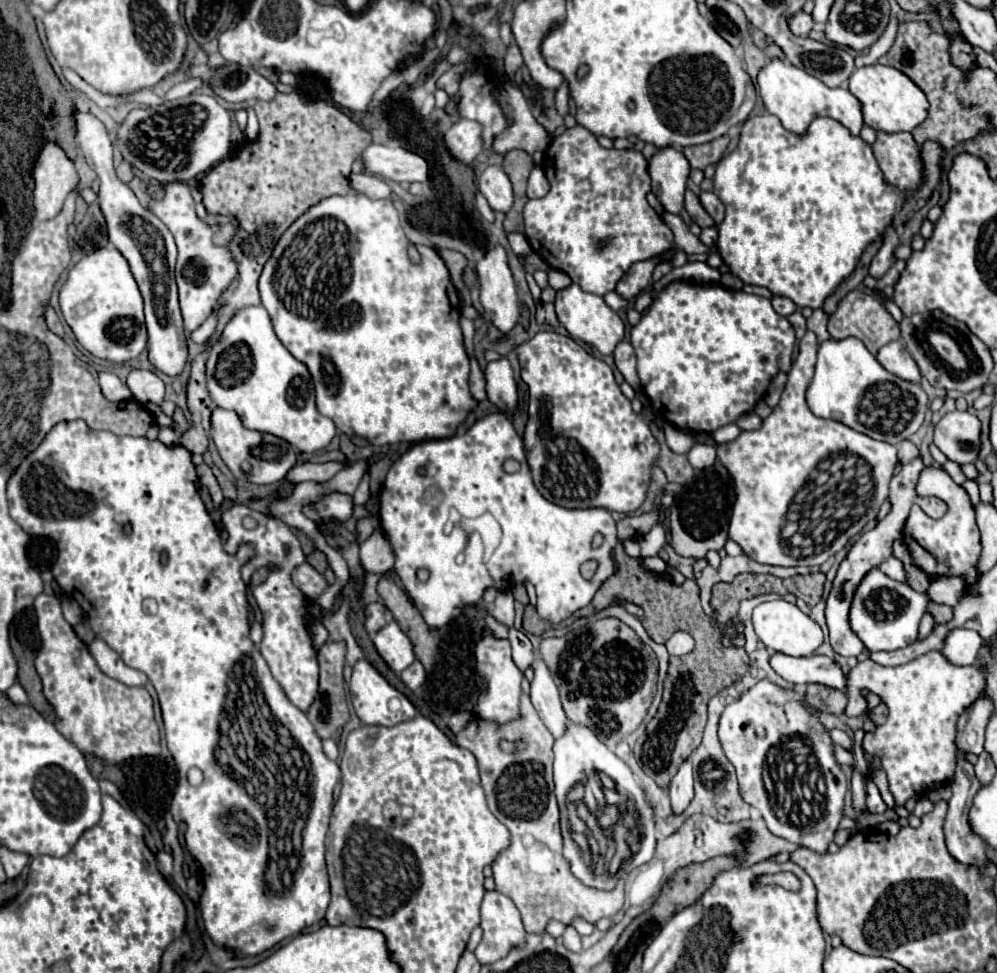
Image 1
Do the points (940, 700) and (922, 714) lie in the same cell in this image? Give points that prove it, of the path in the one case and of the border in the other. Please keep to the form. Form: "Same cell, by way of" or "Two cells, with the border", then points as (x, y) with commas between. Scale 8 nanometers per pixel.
Same cell, by way of (933, 711)

